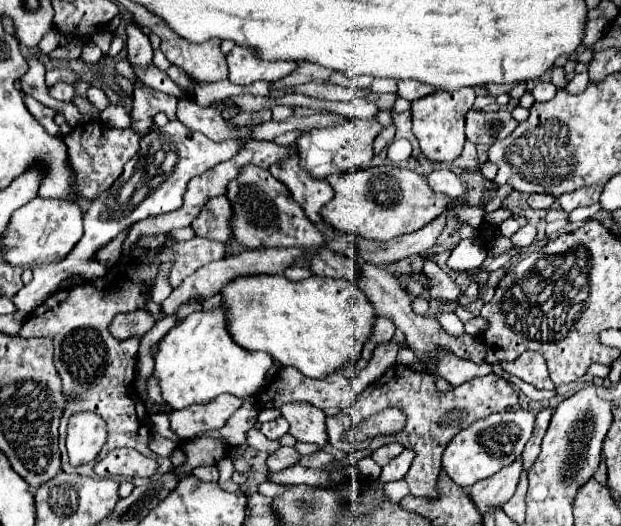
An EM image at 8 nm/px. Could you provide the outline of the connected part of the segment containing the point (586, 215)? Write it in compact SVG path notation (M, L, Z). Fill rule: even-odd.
M597 202L598 206L588 206L588 207L580 207L569 214L568 220L570 222L582 222L588 219L591 219L595 216L595 214L599 211L600 203Z

